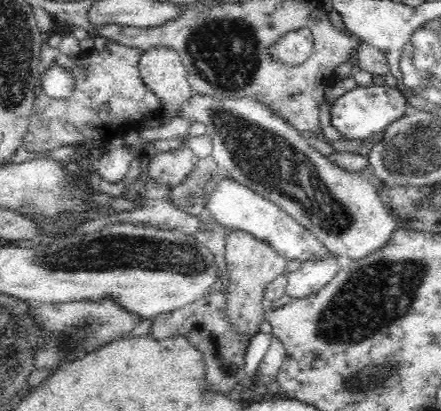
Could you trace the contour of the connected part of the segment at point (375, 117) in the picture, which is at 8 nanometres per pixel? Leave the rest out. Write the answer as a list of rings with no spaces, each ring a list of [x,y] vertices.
[[[384,85],[360,86],[349,90],[338,97],[330,109],[332,125],[342,134],[343,138],[359,140],[369,138],[384,130],[412,109],[407,104],[407,97],[397,86]]]

